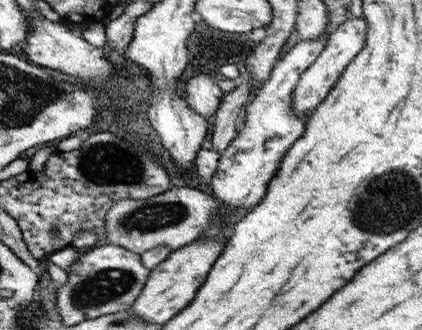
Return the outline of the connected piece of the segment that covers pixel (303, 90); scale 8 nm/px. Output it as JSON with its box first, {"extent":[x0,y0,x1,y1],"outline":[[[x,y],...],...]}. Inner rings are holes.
{"extent":[291,17,366,122],"outline":[[[353,17],[353,19],[343,21],[327,36],[326,46],[316,60],[300,73],[291,92],[291,110],[302,122],[306,122],[306,119],[334,86],[344,67],[362,50],[364,38],[366,38],[366,27],[362,17]]]}

